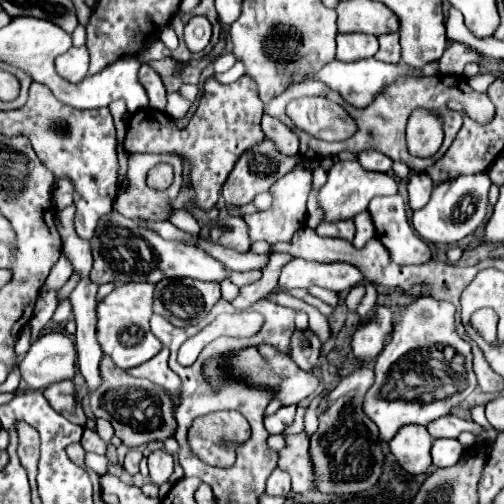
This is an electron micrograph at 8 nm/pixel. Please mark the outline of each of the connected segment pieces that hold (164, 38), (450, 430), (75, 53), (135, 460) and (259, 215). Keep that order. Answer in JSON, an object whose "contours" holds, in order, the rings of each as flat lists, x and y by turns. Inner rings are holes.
{"contours":[[[166,26,166,28,160,32,158,40,160,40,164,46,168,46,170,50,176,50,176,46,178,46,178,38,176,38,176,34,174,34,174,30,172,30,170,26]],[[450,414,428,424,428,432,432,438,458,438,460,432,464,432,464,430,470,430,474,434,482,432,482,428,476,422,472,422,472,420,468,422,458,416,450,416]],[[70,48,66,54,56,58,56,72,68,80,68,82,80,82,86,78,88,72,88,50,82,48]],[[130,450,128,454,126,454,126,458,124,458,124,470,128,472,128,474,138,474,138,464,140,464,140,460,142,460,142,452,140,450]],[[294,168,292,172,288,172,284,178,280,178,270,192,274,194,274,204,268,210,262,212,254,212,254,214,244,214,242,220,248,224,248,232,250,232,250,240,258,242,264,240,268,244,276,244,276,240,290,240,290,236,304,226,306,222,306,200,312,188,312,172,308,168]]]}

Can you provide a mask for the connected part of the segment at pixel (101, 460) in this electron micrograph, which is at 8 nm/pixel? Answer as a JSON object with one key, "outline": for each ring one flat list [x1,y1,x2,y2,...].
{"outline":[[86,454,86,468,98,472,98,474,106,474,108,468,108,460,106,456,98,456,98,454]]}

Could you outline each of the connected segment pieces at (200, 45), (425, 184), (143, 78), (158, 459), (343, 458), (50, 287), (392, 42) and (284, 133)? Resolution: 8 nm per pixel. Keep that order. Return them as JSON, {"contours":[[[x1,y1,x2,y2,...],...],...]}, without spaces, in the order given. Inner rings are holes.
{"contours":[[[194,16,184,29,184,40,190,52,202,52,212,35,212,25,205,16]],[[426,172,412,174,408,178,408,206,412,210,418,210,420,206,426,206,434,190,434,182]],[[142,64,140,72,138,72,138,80,144,86,144,90,148,92,150,106,156,108,156,110,164,110,164,106,166,106,166,90,164,90,164,84,162,84,160,76,148,64]],[[156,450,148,456,148,470,150,470,150,480,154,484,168,482,170,474,174,468,174,458,166,450]],[[364,364,354,374,346,376,338,388,334,388,328,398,330,406,324,416,320,416,320,428,310,438,310,454,316,466,318,484,316,488,326,494,358,494,368,488,372,488,380,474,382,474,382,448,378,440,378,428,364,416,360,408,360,400,364,398,364,392,372,386,374,380,374,368,370,364]],[[62,256,62,258,56,262,56,266,52,268,50,276,46,278,46,290,48,290,48,292,58,292,58,290,68,282,70,276,72,276,72,266,68,264,66,256]],[[382,34,382,36,378,36,378,40,380,40,380,50,376,52,374,58,380,62,390,62,390,64,400,62,398,34]],[[264,116,262,118,262,130,274,142,274,146,280,154,284,154,284,156,296,156,298,154,296,134,288,126,284,126,280,120]]]}

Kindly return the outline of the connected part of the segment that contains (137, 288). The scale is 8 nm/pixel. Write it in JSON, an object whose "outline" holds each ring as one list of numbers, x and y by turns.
{"outline":[[148,282,122,284,122,286,116,286,98,304,98,322,96,322,98,344,102,352,112,356,112,360,124,370,148,362,162,350,162,342,150,330,152,292,154,292,154,286]]}

